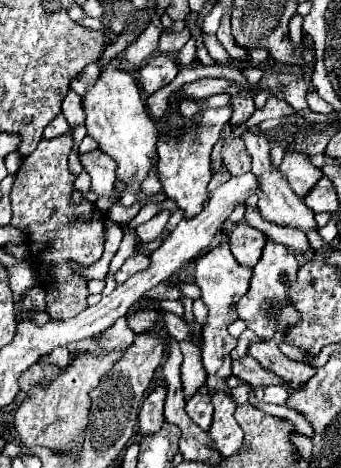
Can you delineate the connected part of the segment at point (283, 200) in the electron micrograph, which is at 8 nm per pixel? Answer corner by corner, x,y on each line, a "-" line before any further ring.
244,129
242,133
242,141
246,143
246,149
252,157
252,171
254,175
258,175
260,179
260,185
258,185
258,209
262,213
262,217
270,223
276,223
280,227
294,227
294,229
300,229
300,231
318,231
318,225
314,221
314,213
306,207
306,203
302,203
300,197
294,195
294,191
288,187
286,179
282,177
282,173
278,169
274,169
270,165
270,143
268,143
268,137
262,133
262,131
250,131
250,129

